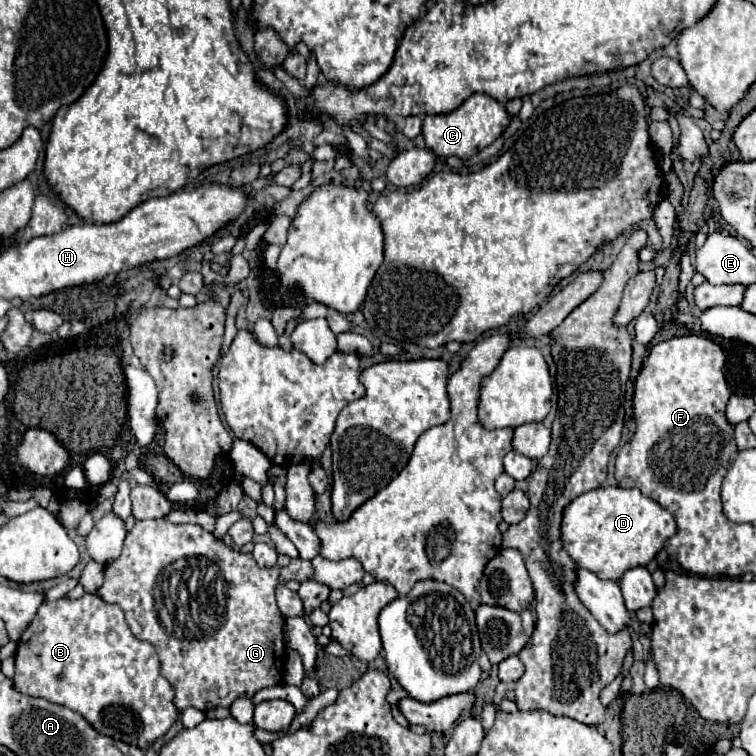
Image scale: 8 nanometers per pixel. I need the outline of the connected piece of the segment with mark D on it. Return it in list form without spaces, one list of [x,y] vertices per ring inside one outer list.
[[[600,486],[578,496],[562,518],[564,550],[580,568],[594,572],[602,580],[618,582],[622,574],[636,566],[646,566],[664,544],[676,534],[674,516],[638,488]]]

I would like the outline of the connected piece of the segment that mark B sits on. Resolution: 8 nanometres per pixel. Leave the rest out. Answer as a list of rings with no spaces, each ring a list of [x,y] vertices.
[[[84,594],[78,600],[60,598],[40,606],[18,640],[16,674],[12,680],[20,694],[62,704],[78,712],[96,732],[138,746],[140,750],[148,750],[180,716],[180,710],[174,706],[174,688],[160,674],[156,648],[134,638],[124,620],[124,612],[118,606],[102,602],[94,594]]]

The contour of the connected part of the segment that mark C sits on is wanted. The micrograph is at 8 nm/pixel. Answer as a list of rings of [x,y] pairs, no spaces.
[[[472,94],[452,114],[426,116],[422,124],[422,136],[426,140],[426,148],[432,150],[436,156],[470,158],[476,152],[488,148],[506,130],[508,124],[510,116],[500,102],[496,102],[488,94]]]

